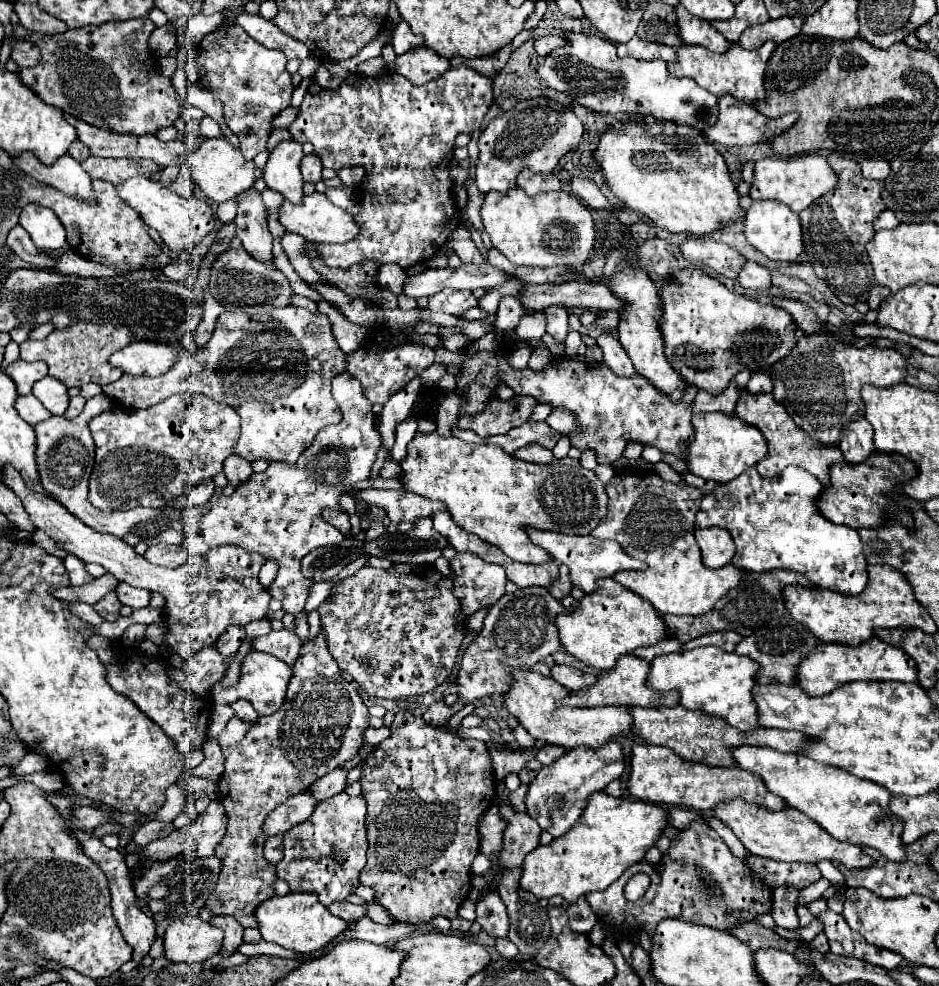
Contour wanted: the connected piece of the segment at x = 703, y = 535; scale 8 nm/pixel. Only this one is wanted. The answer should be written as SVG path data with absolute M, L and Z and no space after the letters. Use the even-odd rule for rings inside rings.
M696 528L696 542L702 550L702 560L710 568L720 568L732 562L734 540L728 530L722 528Z

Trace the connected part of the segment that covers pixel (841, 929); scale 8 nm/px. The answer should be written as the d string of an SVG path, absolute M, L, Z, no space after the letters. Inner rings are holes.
M826 910L818 916L824 922L824 934L830 940L832 954L846 956L846 958L860 958L868 964L882 966L886 970L898 970L902 964L902 956L890 952L890 950L878 950L878 946L870 946L862 934L854 932L842 914L836 914L832 910Z

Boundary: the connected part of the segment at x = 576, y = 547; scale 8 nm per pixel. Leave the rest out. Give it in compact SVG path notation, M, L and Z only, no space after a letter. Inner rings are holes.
M528 530L530 540L544 548L554 560L560 564L566 564L570 568L570 580L576 588L582 588L586 594L592 594L598 590L598 580L606 576L614 576L620 570L646 570L646 564L628 556L618 542L612 540L596 540L594 536L564 536L564 534L554 534L554 532L544 532L544 530Z

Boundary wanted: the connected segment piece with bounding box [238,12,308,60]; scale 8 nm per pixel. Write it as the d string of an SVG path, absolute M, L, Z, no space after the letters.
M242 12L238 16L238 26L242 26L250 38L258 40L266 48L284 52L288 60L292 60L292 58L306 60L308 58L308 50L302 46L302 42L290 38L288 34L282 34L282 30L278 30L270 20L264 20L262 16L250 16L250 14Z

